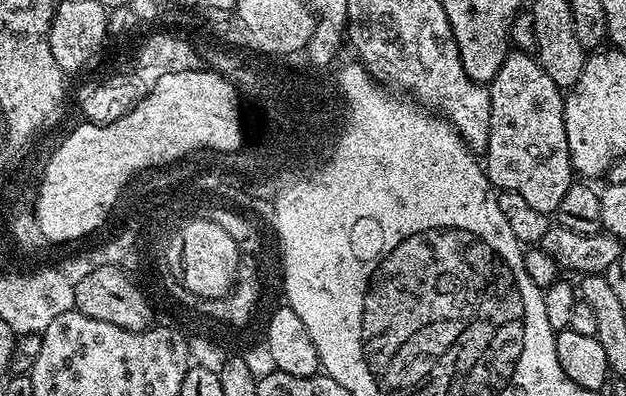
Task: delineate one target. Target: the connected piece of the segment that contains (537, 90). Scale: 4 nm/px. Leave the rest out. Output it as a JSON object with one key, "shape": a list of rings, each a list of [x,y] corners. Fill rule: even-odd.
{"shape":[[[511,50],[499,74],[487,85],[491,98],[491,134],[483,153],[483,167],[494,189],[521,195],[535,210],[556,213],[563,194],[575,182],[567,146],[565,96],[551,82],[536,55]]]}

